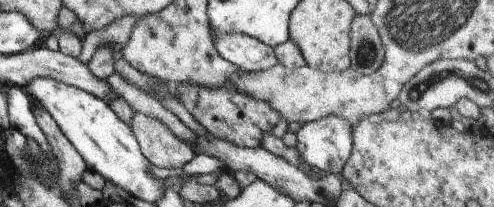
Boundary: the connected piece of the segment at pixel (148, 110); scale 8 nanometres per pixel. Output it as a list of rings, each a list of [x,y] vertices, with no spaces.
[[[116,72],[109,75],[105,81],[116,97],[123,100],[132,112],[158,119],[172,131],[175,137],[195,147],[195,134],[187,129],[172,113],[164,109],[157,99],[133,87]]]

